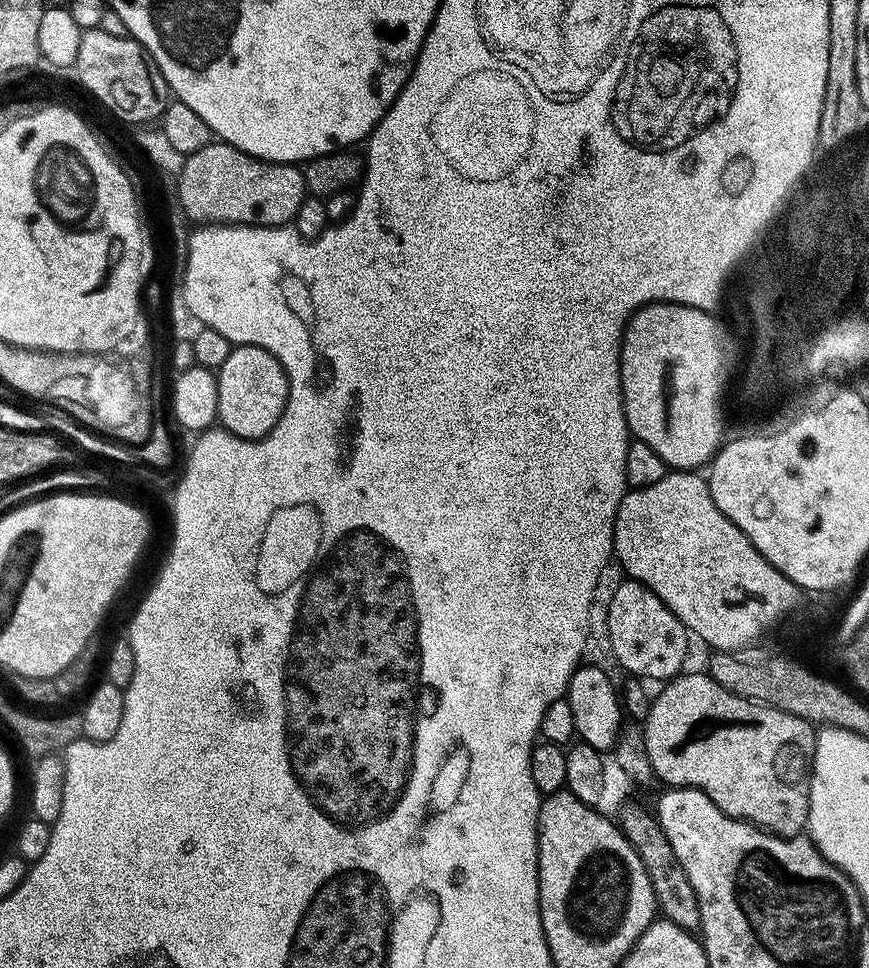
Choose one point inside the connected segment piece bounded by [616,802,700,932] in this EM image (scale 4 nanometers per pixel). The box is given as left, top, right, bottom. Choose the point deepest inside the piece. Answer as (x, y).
(675, 897)

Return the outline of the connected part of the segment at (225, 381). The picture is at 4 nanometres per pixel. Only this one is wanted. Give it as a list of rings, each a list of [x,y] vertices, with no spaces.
[[[242,344],[233,347],[216,372],[219,427],[243,440],[261,440],[282,418],[288,401],[288,375],[280,359],[264,348]]]

